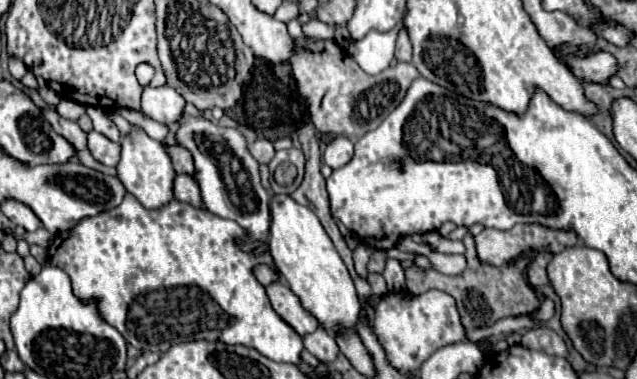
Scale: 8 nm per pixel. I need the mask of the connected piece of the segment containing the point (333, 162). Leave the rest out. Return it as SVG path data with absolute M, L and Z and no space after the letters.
M345 136L333 138L323 152L323 162L333 170L345 166L351 158L353 158L353 142L347 140Z

